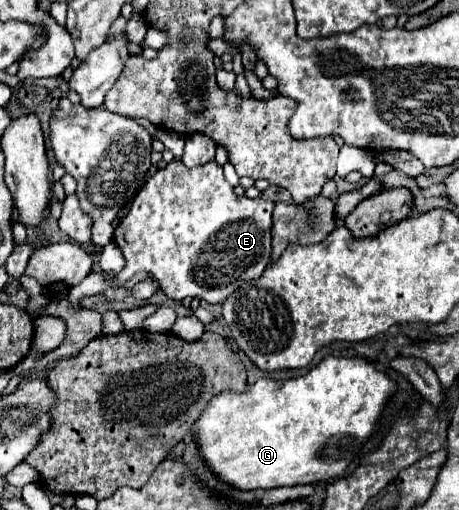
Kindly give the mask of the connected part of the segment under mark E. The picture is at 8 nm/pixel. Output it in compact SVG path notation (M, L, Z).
M171 161L165 169L159 169L131 203L129 213L115 227L113 243L123 251L125 267L119 279L110 281L103 272L90 273L81 283L69 291L71 305L79 305L85 296L103 294L108 287L119 287L119 283L131 279L137 271L149 271L159 283L161 291L171 299L197 297L207 303L221 303L231 295L243 281L257 279L271 261L271 213L275 203L269 199L237 197L233 185L227 183L223 169L211 161L203 167L185 167L181 161Z

